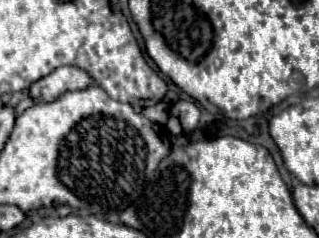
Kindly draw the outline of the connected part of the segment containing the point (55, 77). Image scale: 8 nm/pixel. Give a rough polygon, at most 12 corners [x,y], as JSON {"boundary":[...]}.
{"boundary":[[61,66],[29,88],[35,102],[53,102],[65,92],[87,88],[89,74]]}

